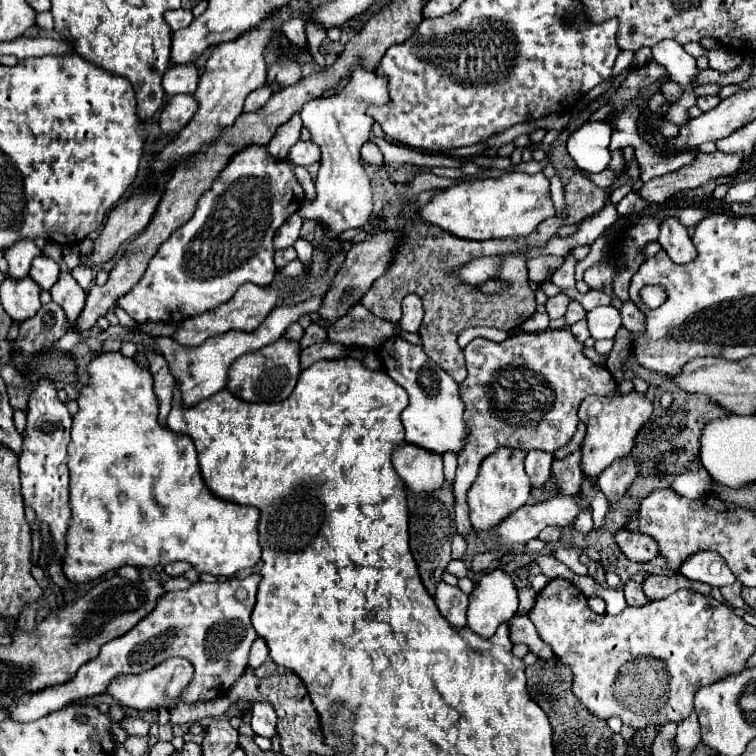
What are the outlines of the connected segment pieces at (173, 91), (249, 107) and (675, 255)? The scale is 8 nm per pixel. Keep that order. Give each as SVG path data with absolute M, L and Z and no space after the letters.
M172 65L164 79L162 79L162 87L168 95L192 95L196 91L198 85L198 71L194 65Z
M262 85L260 89L256 89L256 93L250 93L250 95L246 97L246 103L244 103L244 113L258 111L258 109L268 101L270 95L272 95L272 89L268 89L266 85Z
M666 219L662 223L658 243L668 253L668 257L672 257L672 261L678 265L690 263L698 255L688 235L688 229L684 229L684 225L680 225L676 219Z

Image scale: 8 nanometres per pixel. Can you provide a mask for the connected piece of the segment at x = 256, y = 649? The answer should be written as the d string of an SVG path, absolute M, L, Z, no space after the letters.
M258 637L256 641L254 641L254 645L252 645L252 649L250 649L250 663L248 663L248 667L250 669L258 669L264 661L266 661L266 657L268 657L268 647L262 643L262 639Z

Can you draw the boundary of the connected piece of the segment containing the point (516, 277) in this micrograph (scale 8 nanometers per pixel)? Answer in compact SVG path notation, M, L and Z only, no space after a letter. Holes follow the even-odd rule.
M580 173L570 177L570 181L564 187L564 193L566 193L566 205L570 213L568 219L562 221L558 215L554 215L546 219L544 223L540 223L538 229L530 233L528 237L466 241L442 229L424 225L424 221L406 223L400 231L400 245L396 245L392 265L388 265L388 271L372 283L368 293L362 297L362 305L384 321L398 322L402 314L401 303L404 297L408 293L420 295L424 301L424 311L426 311L420 331L418 331L422 337L424 353L434 363L438 363L448 375L452 375L454 381L462 383L466 379L464 353L456 343L456 337L462 329L484 325L484 327L498 327L504 331L516 331L528 317L536 313L534 293L526 279L526 263L522 256L524 249L546 245L562 225L582 221L590 213L596 213L600 207L604 207L604 203L610 197L608 189L596 187L592 181L588 181ZM481 257L505 257L500 273L498 273L498 279L508 285L504 291L496 295L488 295L488 293L482 293L480 287L476 285L466 285L456 275L456 269Z

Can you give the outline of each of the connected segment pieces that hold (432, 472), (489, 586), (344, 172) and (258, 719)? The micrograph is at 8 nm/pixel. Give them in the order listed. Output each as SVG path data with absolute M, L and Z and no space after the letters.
M406 443L394 451L392 463L406 487L414 493L432 493L444 485L442 457L436 457L436 453L424 453L424 449Z
M494 569L480 577L470 595L468 627L484 639L490 639L498 625L512 619L518 611L518 595L512 575Z
M356 67L348 85L340 93L312 99L300 111L304 127L308 127L312 133L312 143L316 143L322 151L322 161L316 177L316 197L312 201L304 201L298 213L304 219L316 221L330 239L340 237L348 229L360 229L370 221L372 189L360 161L360 147L368 141L374 123L372 117L366 115L368 105L384 103L388 103L388 81L368 73L362 67Z
M254 703L252 705L252 729L256 735L272 739L276 735L276 713L268 703Z

